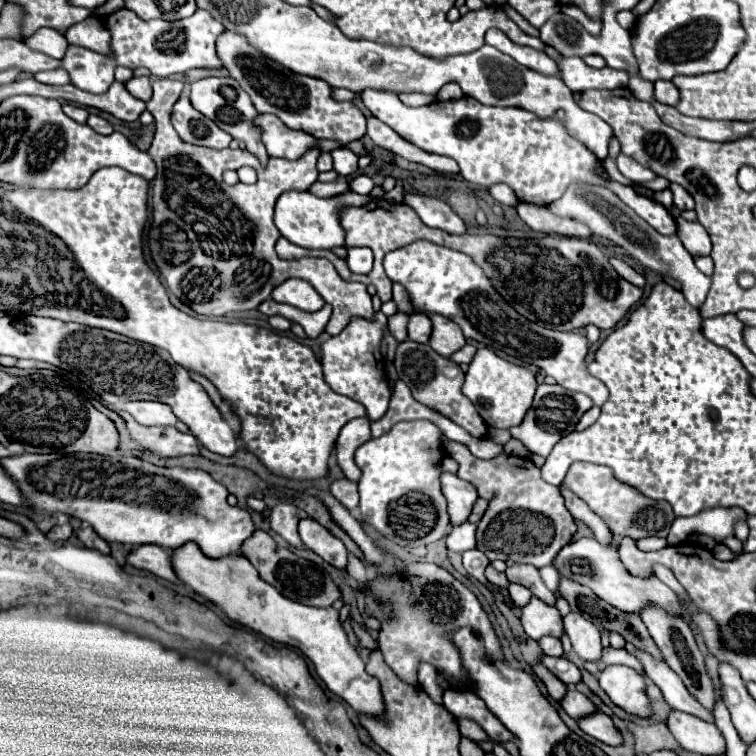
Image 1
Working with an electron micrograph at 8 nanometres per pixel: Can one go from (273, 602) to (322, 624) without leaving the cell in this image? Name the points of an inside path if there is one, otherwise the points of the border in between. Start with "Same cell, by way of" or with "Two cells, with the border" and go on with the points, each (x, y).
Same cell, by way of (298, 623)

